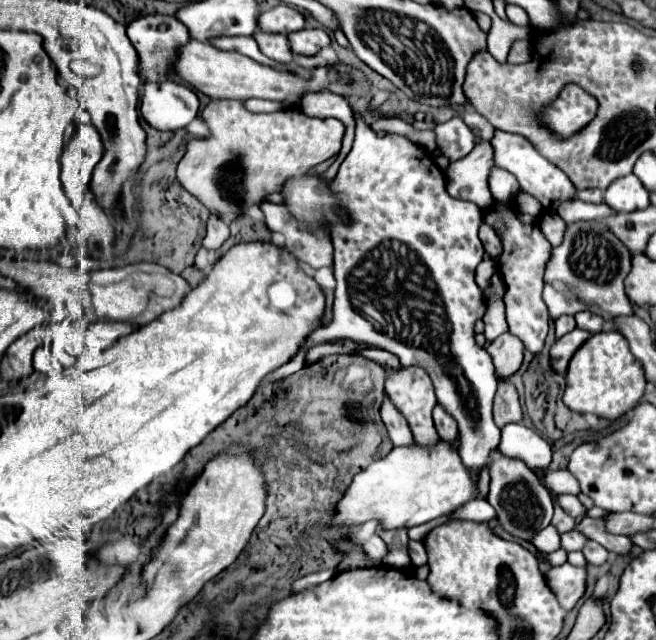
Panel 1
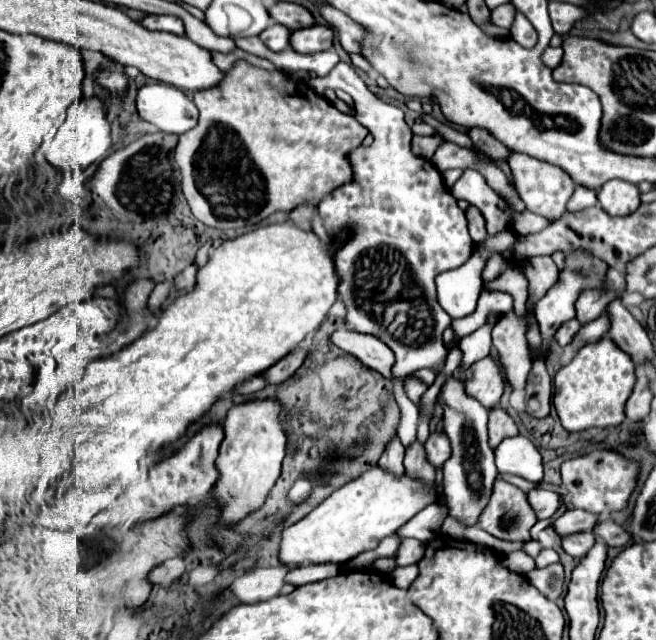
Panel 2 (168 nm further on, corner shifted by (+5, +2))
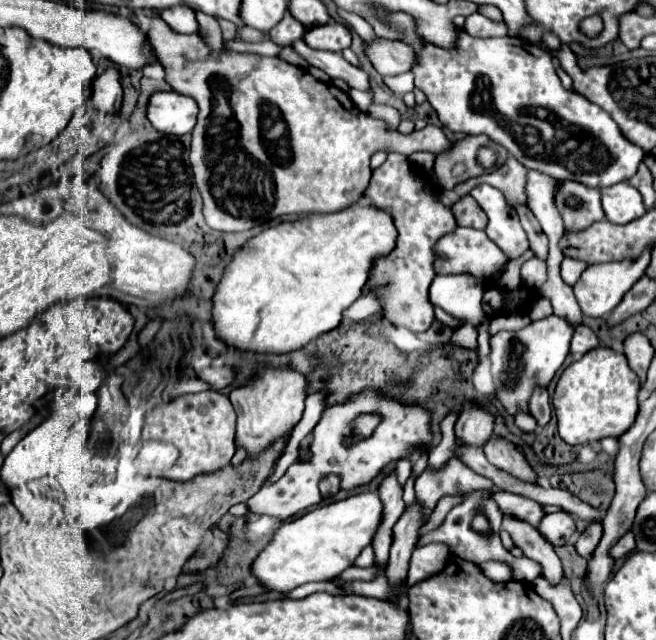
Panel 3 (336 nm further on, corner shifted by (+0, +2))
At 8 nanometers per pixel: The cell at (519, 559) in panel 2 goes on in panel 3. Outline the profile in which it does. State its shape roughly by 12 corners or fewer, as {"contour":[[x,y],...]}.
{"contour":[[486,561],[482,573],[494,581],[510,581],[512,569],[502,561]]}

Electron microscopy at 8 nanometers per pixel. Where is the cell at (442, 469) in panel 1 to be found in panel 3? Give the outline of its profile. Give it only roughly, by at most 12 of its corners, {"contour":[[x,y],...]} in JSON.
{"contour":[[364,491],[284,523],[252,565],[272,591],[354,565],[384,517]]}

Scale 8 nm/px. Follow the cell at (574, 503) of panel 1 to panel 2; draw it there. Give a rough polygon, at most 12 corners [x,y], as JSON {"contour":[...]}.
{"contour":[[531,489],[527,501],[537,519],[551,519],[561,507],[559,495]]}

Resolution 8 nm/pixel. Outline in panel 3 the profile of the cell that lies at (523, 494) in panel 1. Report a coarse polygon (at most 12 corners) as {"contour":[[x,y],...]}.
{"contour":[[504,515],[502,529],[550,583],[564,577],[552,545],[534,525]]}

